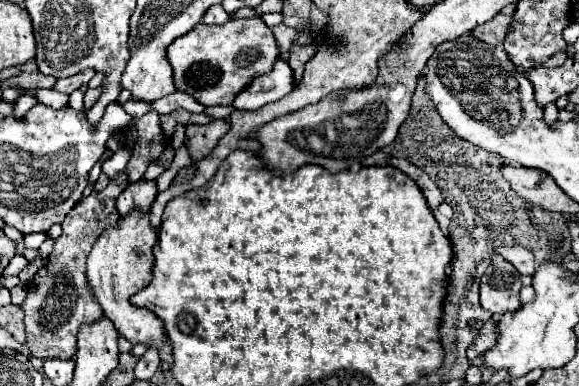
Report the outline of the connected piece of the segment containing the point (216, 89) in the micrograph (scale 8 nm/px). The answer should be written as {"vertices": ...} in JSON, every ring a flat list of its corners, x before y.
{"vertices":[[250,17,250,19,230,19,224,25,206,25,200,23,186,35,178,37,168,47,168,61,174,69,174,83,176,89,192,95,198,103,204,107,210,105,232,105,234,97,242,93,256,77,268,73,274,67,274,61,280,57,280,51,276,47,274,33,270,27,262,21,262,17]]}

